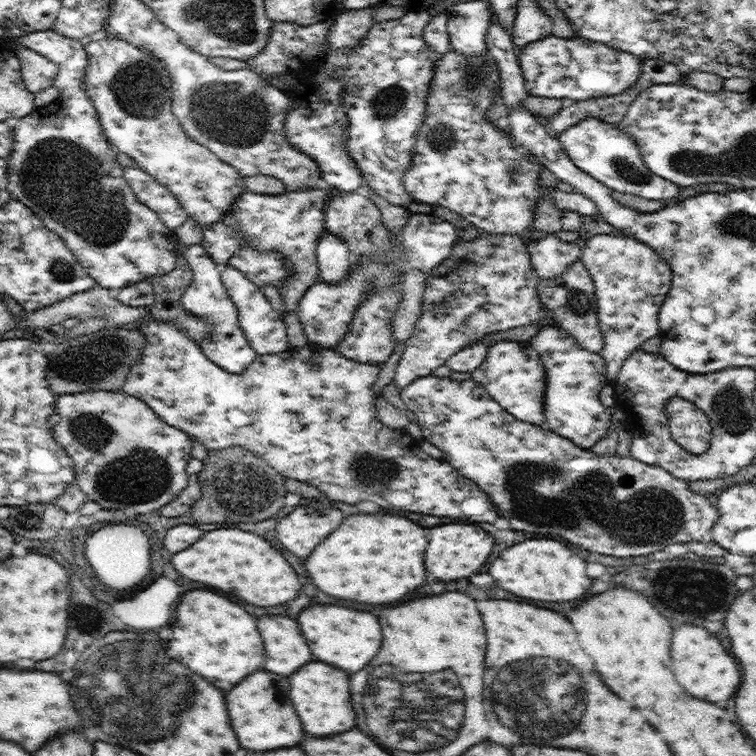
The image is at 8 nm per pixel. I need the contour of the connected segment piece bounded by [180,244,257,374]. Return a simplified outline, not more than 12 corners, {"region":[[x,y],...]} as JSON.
{"region":[[201,244],[183,256],[194,278],[182,307],[213,326],[198,342],[220,368],[243,373],[257,354],[238,324],[221,267]]}

